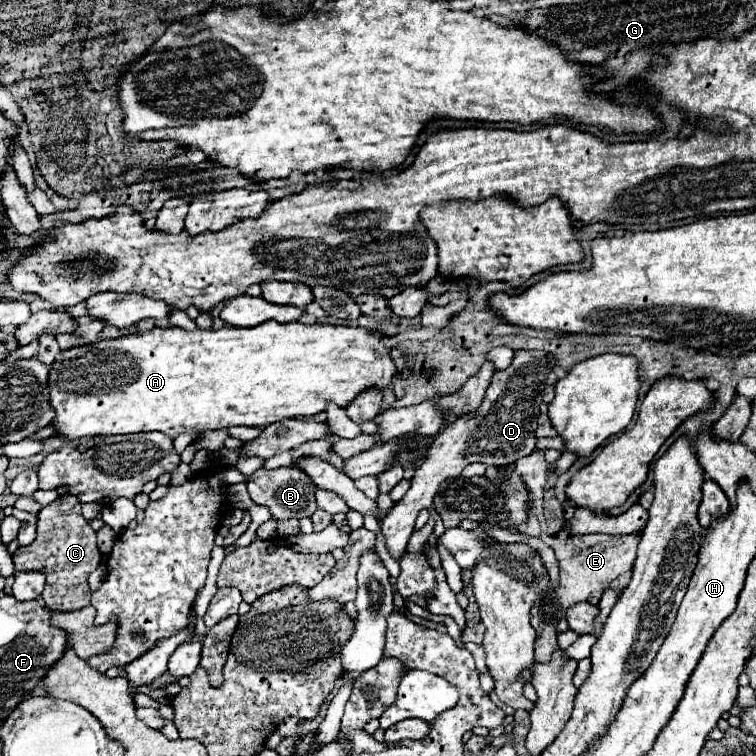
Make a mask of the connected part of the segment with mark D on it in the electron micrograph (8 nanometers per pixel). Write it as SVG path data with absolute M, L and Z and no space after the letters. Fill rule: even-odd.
M514 351L514 359L510 363L508 369L504 371L496 371L492 377L490 387L486 389L484 401L480 403L480 407L472 413L460 415L458 419L454 419L452 423L448 423L432 441L432 445L428 447L428 453L422 461L422 465L416 469L414 477L412 477L412 487L408 489L408 493L402 497L400 503L396 503L390 513L382 519L380 529L382 535L386 539L386 549L392 555L392 559L400 559L400 555L406 551L406 543L414 531L414 521L418 517L420 509L426 509L432 505L432 499L438 491L438 485L448 479L448 475L460 475L462 469L470 463L486 463L486 465L510 465L520 457L530 455L536 449L538 437L536 437L536 425L538 425L538 415L540 415L540 405L542 405L542 395L544 389L552 383L556 383L556 369L558 369L558 359L552 353L546 351Z

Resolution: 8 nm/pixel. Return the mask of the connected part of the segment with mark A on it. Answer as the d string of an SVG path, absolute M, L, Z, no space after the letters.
M266 321L264 325L256 325L252 329L236 329L230 325L224 325L220 329L194 329L186 331L180 327L154 327L152 331L132 333L118 339L104 339L92 345L82 345L76 349L64 351L64 361L56 361L50 367L48 373L48 393L50 393L50 405L56 413L52 421L52 429L58 437L74 441L80 437L96 437L96 435L126 435L126 433L142 433L142 431L160 431L168 437L176 437L180 433L198 433L206 429L228 429L234 425L254 425L254 427L266 427L274 421L282 421L286 417L304 417L304 415L316 415L326 409L326 403L336 403L340 407L346 407L352 397L356 397L360 391L368 387L390 387L392 375L398 371L390 349L384 347L380 341L382 333L368 331L362 327L346 327L346 325L330 325L330 323L314 323L314 325L302 325L302 323L276 323Z

